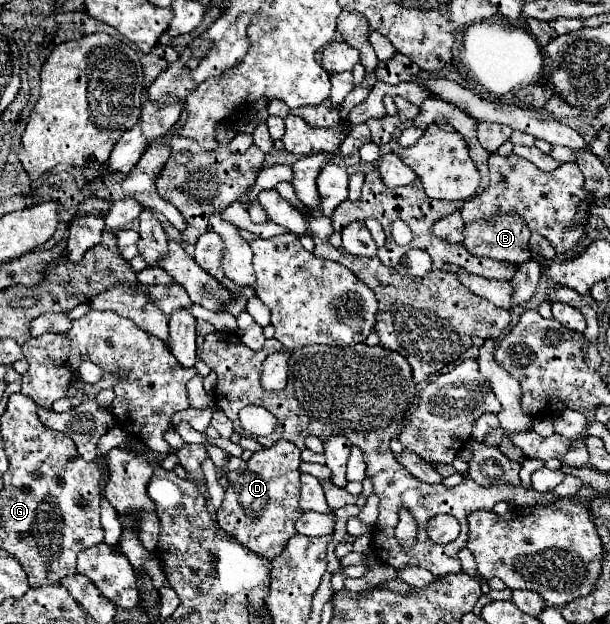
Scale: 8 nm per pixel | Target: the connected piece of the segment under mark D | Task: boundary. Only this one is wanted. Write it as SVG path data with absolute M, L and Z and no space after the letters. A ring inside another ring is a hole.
M277 441L273 447L263 449L253 453L253 457L249 459L245 469L237 469L229 473L229 487L225 491L225 499L217 511L217 523L219 527L229 533L231 537L235 537L241 545L249 547L253 553L263 555L267 559L275 559L277 555L281 555L281 551L285 549L287 541L297 533L295 531L295 521L301 517L301 509L299 509L299 469L297 465L301 463L299 457L299 449L295 445L291 445L289 441Z

